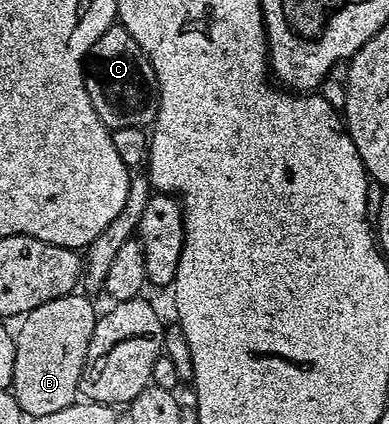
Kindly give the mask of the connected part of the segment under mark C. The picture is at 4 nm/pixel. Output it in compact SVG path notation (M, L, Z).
M115 25L92 45L86 64L86 88L92 97L92 109L111 132L129 127L149 128L158 115L158 78L132 33Z

